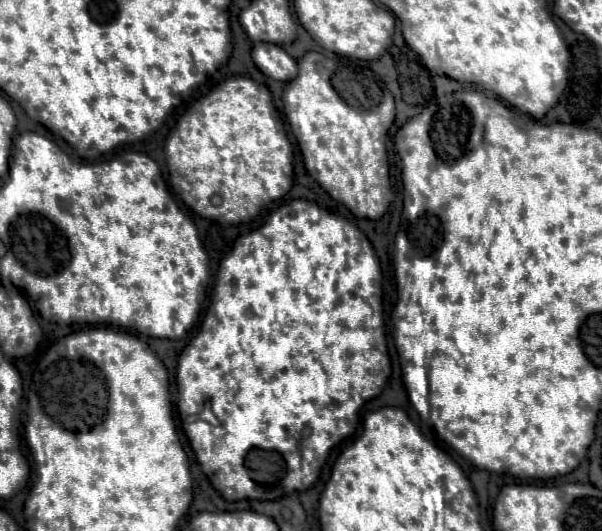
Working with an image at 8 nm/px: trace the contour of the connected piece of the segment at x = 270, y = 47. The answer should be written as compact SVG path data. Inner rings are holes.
M256 43L252 49L252 59L264 75L276 81L290 81L298 73L296 59L276 43Z

